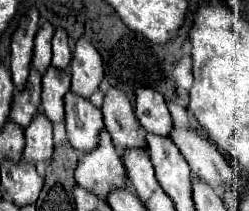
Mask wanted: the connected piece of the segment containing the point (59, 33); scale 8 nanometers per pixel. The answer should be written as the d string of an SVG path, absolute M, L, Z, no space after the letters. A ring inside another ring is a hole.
M57 28L53 36L53 66L57 70L65 70L69 62L71 62L71 50L67 46L67 34L63 28Z

